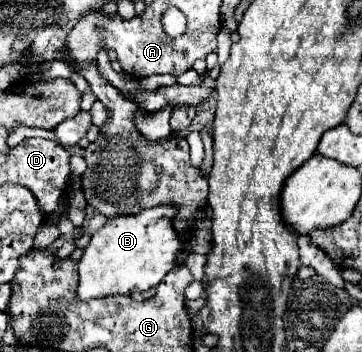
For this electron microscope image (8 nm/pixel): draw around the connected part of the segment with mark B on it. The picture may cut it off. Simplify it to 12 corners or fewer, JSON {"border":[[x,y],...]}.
{"border":[[173,205],[109,219],[79,261],[81,301],[157,287],[185,263]]}

